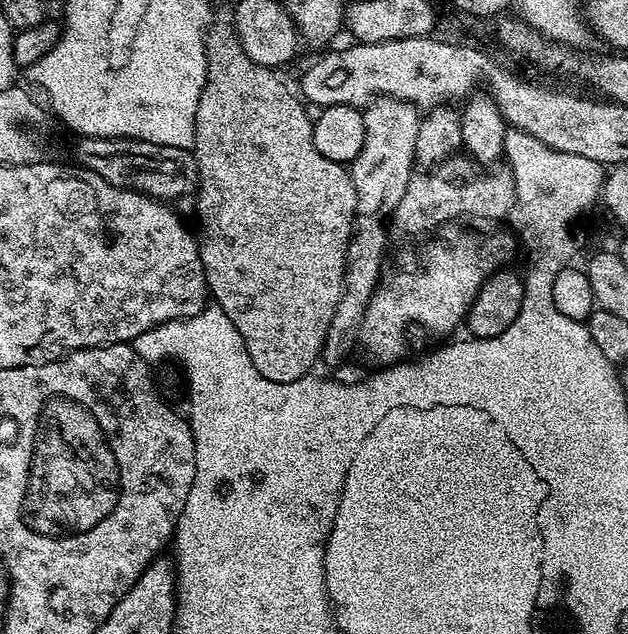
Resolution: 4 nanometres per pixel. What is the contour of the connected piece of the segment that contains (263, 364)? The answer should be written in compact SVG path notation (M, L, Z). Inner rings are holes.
M213 19L208 26L208 32L204 35L204 45L206 46L206 86L202 86L202 98L198 98L198 114L194 118L194 146L191 151L196 157L196 169L198 170L198 187L194 193L194 201L196 200L196 216L200 219L200 232L198 228L198 243L200 245L200 257L204 266L204 277L208 283L208 290L211 299L220 307L226 314L226 318L230 318L230 322L234 322L234 326L238 330L238 334L242 334L242 338L246 342L246 350L250 354L250 362L258 370L258 374L262 374L262 378L270 378L270 382L294 382L298 378L309 375L313 371L312 363L321 359L324 351L324 339L330 330L330 322L334 318L334 310L338 310L338 302L344 293L344 267L346 266L346 254L348 253L348 241L352 238L352 230L356 222L356 207L358 206L358 194L354 190L354 182L352 181L351 171L345 165L338 162L330 162L330 158L318 154L318 146L314 146L314 130L312 129L313 117L308 116L309 109L306 107L305 101L301 99L295 91L292 92L286 85L280 81L281 73L274 68L267 68L258 62L254 62L254 58L250 58L250 54L246 54L246 50L242 46L242 42L238 38L235 26L231 19L220 20Z

